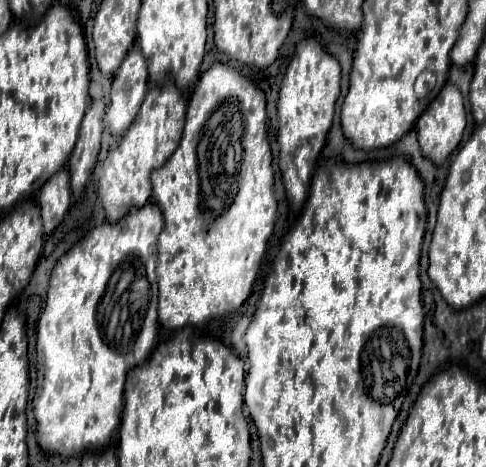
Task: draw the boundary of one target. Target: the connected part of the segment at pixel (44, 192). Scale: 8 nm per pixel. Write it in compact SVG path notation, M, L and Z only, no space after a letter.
M63 168L39 192L39 206L43 216L45 234L51 234L61 222L65 212L71 206L71 186L69 186L69 170Z

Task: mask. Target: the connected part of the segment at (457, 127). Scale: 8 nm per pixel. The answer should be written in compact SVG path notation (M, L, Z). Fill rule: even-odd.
M445 84L445 88L439 92L439 96L429 104L429 108L419 116L415 124L415 132L417 132L423 156L433 164L441 166L451 156L451 152L461 144L465 126L467 126L467 114L465 114L463 96L457 86Z

